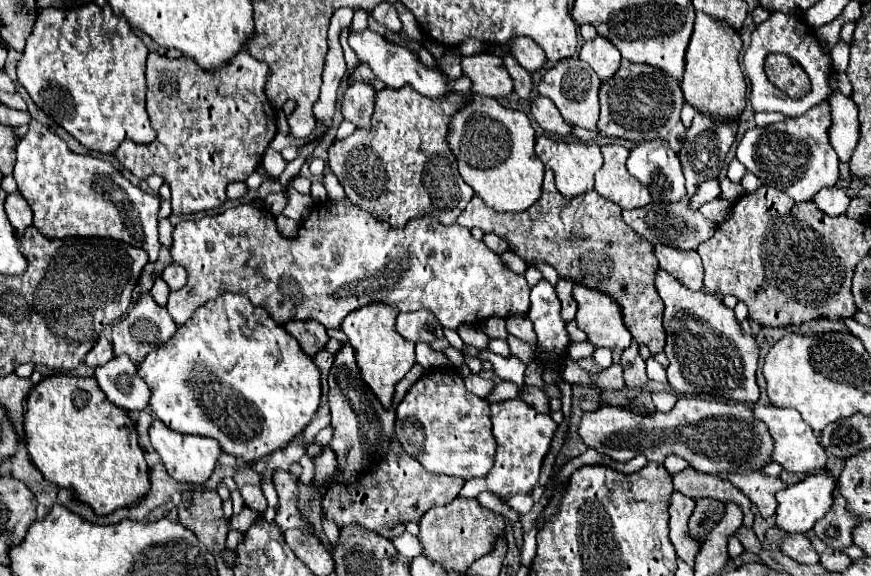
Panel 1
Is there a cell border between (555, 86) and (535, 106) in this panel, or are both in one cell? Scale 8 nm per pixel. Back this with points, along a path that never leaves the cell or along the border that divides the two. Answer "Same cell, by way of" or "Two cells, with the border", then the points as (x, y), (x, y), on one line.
Two cells, with the border (538, 95), (543, 95), (545, 98), (550, 99), (556, 105), (561, 118), (573, 126)

